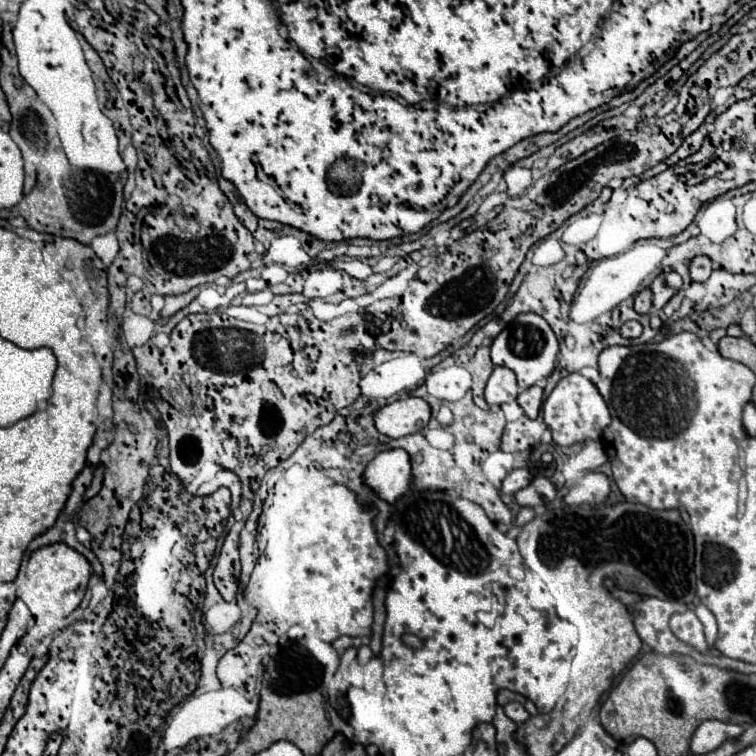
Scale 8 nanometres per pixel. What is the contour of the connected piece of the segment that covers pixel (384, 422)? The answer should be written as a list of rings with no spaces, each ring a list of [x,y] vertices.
[[[404,397],[384,405],[376,415],[376,429],[392,439],[422,431],[430,421],[430,405],[418,397]]]

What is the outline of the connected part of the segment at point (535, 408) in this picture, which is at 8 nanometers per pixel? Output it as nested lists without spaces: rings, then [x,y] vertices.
[[[534,385],[534,387],[528,387],[526,391],[522,391],[518,395],[518,405],[524,409],[526,417],[536,419],[540,413],[540,407],[542,407],[542,399],[544,399],[542,389],[538,385]]]

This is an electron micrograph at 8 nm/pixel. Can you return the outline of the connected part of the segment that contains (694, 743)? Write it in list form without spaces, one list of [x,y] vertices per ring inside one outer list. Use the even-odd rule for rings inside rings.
[[[704,721],[690,741],[690,753],[692,755],[706,755],[708,751],[714,751],[728,739],[740,737],[744,727],[734,723],[722,723],[722,721]]]

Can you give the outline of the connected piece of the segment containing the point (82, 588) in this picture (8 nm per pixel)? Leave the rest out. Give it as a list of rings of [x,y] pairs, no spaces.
[[[52,543],[36,549],[26,565],[26,585],[18,587],[18,597],[34,609],[34,605],[46,609],[52,615],[66,617],[82,601],[90,579],[90,563],[78,551],[70,549],[64,543]]]

